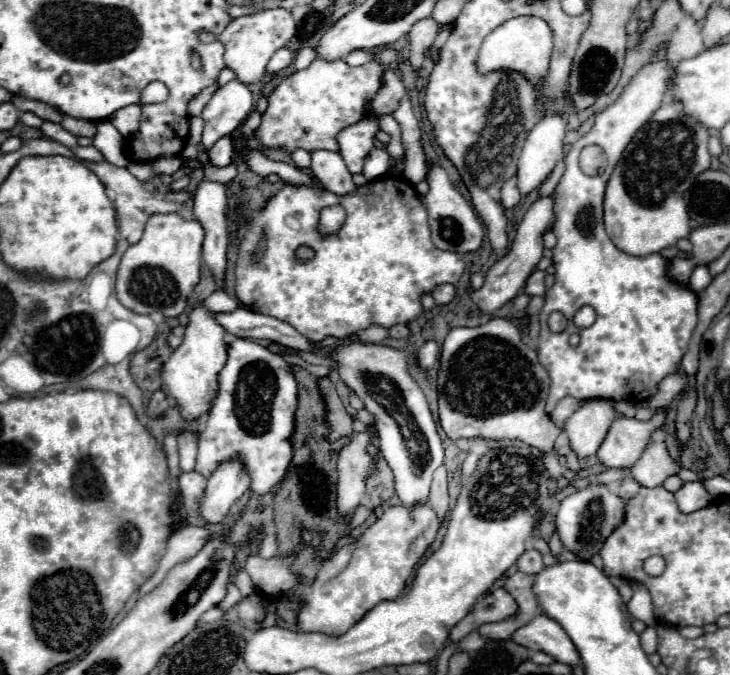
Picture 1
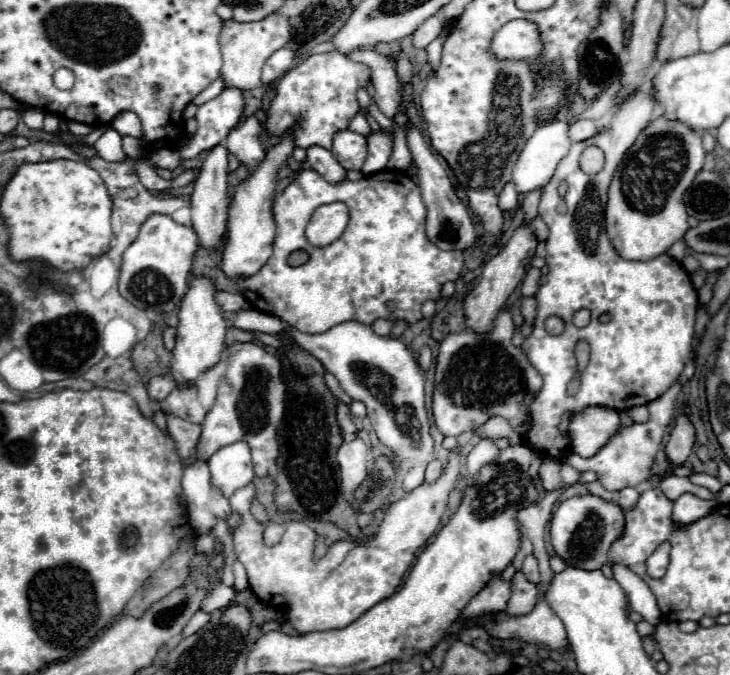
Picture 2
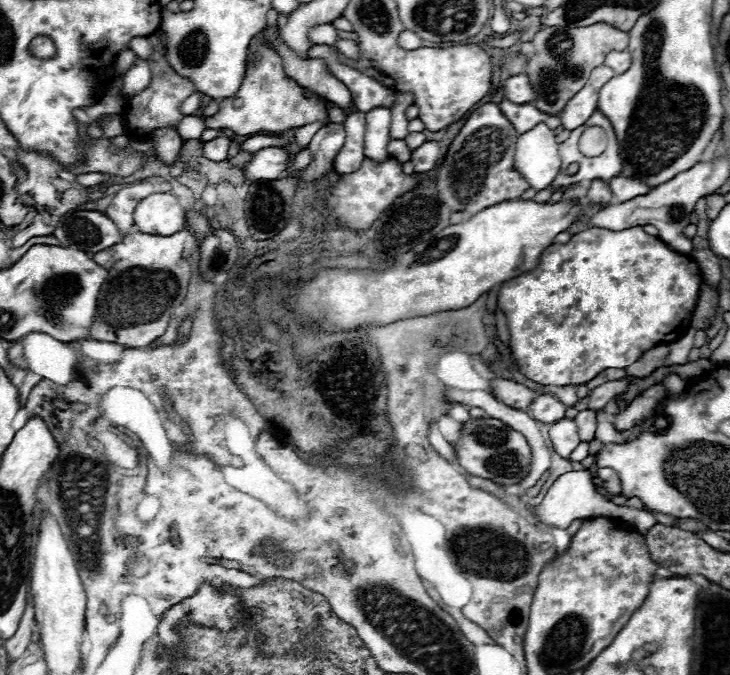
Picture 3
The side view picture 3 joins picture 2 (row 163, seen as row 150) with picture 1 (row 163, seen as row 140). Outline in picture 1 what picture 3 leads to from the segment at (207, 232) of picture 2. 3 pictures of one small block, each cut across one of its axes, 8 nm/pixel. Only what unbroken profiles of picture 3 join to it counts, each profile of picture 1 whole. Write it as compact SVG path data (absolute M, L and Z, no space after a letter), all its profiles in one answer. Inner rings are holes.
M226 136L226 138L220 138L208 150L208 160L210 160L212 166L228 166L232 162L232 154L234 154L232 140L230 140L230 136Z

